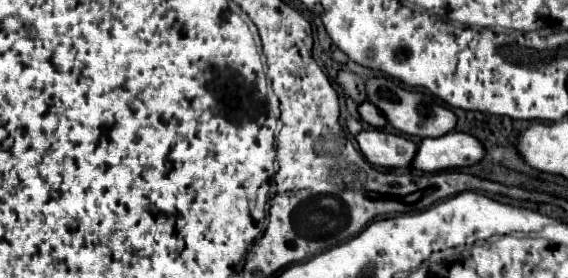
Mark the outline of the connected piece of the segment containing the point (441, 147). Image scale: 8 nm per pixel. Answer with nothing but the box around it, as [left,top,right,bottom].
[412,131,486,173]

